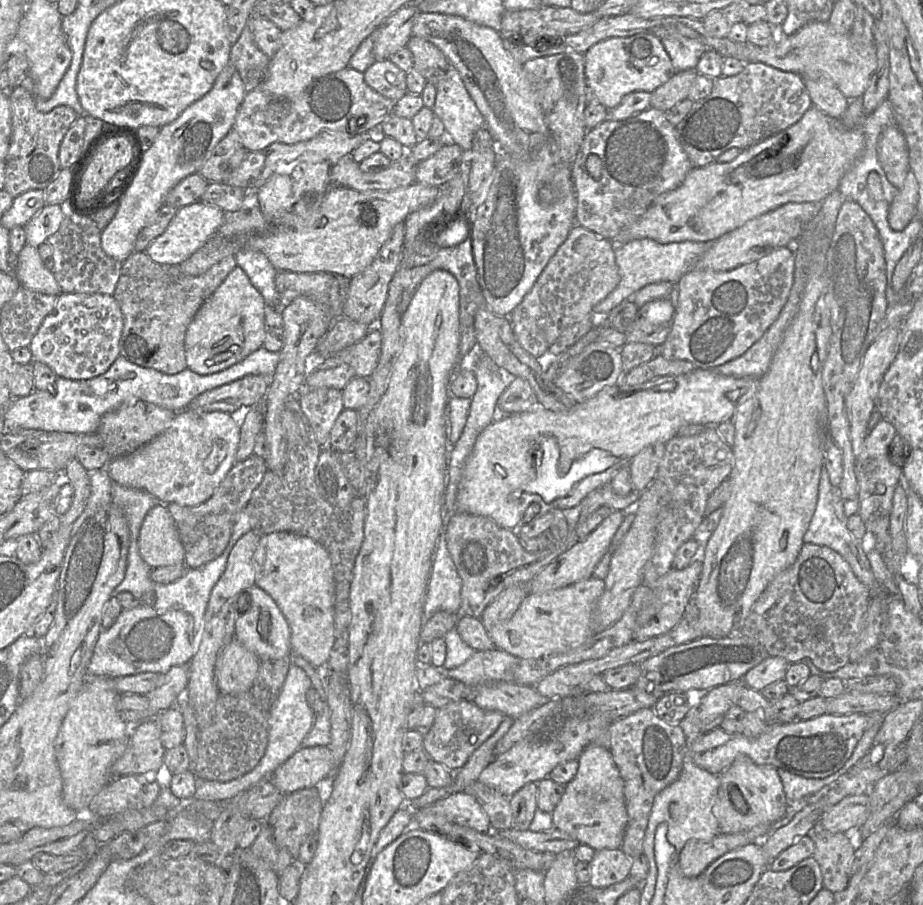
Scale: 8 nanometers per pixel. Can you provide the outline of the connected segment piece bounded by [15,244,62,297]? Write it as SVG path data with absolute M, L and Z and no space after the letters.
M29 244L17 256L15 277L20 287L56 297L62 293L52 272L43 264L38 248Z

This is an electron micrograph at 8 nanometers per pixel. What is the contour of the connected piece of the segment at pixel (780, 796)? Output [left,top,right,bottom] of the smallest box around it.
[713,756,791,833]

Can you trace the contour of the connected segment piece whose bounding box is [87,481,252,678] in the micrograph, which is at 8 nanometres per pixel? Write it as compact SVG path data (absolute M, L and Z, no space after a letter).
M113 481L112 497L112 504L124 512L130 532L125 577L113 590L113 596L130 592L138 600L138 604L132 609L122 609L115 623L108 629L102 629L88 665L88 674L115 678L140 673L164 674L172 667L187 666L199 646L212 589L224 573L236 542L252 530L249 514L244 508L236 515L231 538L220 556L202 567L187 569L183 576L174 582L159 584L150 578L152 568L139 553L138 537L145 516L161 502L146 491L124 487Z

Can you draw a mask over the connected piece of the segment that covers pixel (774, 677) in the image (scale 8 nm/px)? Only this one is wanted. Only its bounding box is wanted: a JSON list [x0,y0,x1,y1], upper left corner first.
[743,656,789,691]

